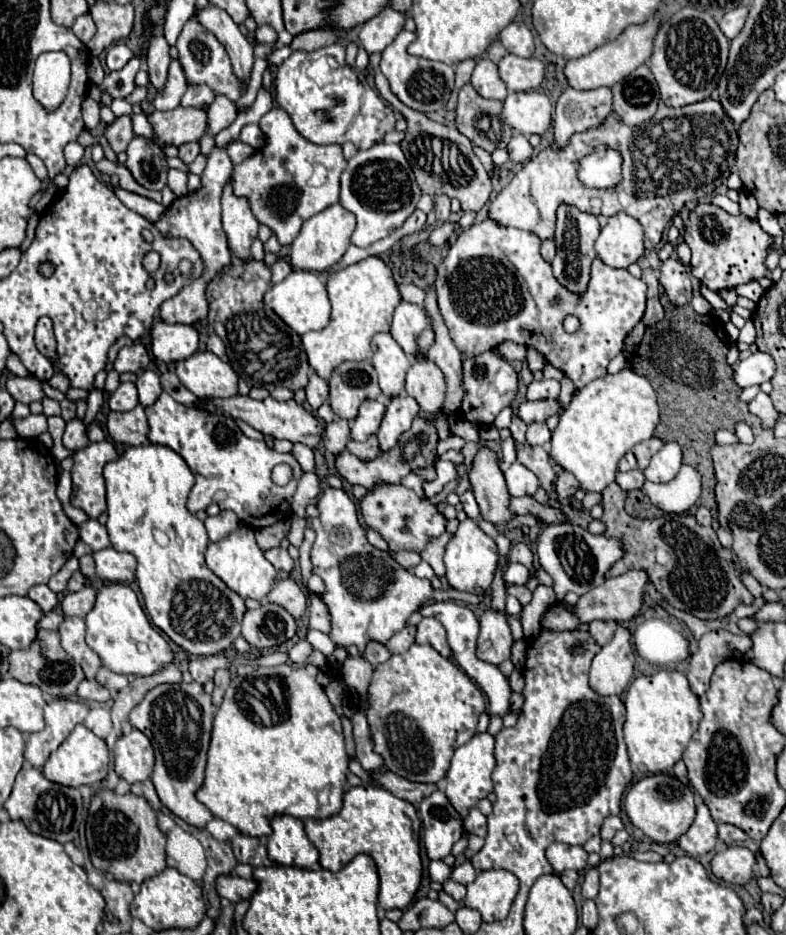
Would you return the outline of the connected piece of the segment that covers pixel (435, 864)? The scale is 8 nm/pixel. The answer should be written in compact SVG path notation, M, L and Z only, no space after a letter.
M432 861L428 871L430 871L430 879L438 881L438 883L444 883L450 877L450 873L452 873L452 869L444 861Z

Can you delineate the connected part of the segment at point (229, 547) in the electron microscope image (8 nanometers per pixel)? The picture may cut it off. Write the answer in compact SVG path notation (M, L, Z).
M240 527L230 537L224 537L218 543L210 543L206 549L206 565L214 575L218 575L232 591L236 591L242 599L256 599L260 601L262 597L268 595L268 591L274 585L276 569L272 563L264 557L262 549L256 545L254 531L248 527Z

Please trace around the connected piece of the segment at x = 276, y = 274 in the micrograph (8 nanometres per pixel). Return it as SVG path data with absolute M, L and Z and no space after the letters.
M276 261L276 263L270 267L270 271L272 271L272 283L280 283L284 277L290 275L292 267L290 267L286 261Z

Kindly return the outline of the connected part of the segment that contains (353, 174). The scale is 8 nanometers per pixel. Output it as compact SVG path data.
M378 143L366 151L358 151L342 173L342 193L340 205L352 211L358 225L352 233L352 243L356 247L368 247L394 229L398 229L414 211L422 197L422 191L414 179L414 173L398 145Z

